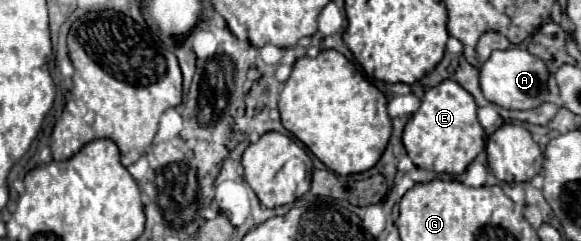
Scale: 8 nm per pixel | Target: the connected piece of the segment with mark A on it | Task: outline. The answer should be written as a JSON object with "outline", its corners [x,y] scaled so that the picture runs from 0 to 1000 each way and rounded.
{"outline":[[[893,195],[852,212],[828,270],[828,303],[824,303],[824,344],[835,411],[869,452],[917,452],[945,419],[941,328],[945,328],[945,295],[938,261],[928,237],[917,237],[907,203],[893,203]]]}

